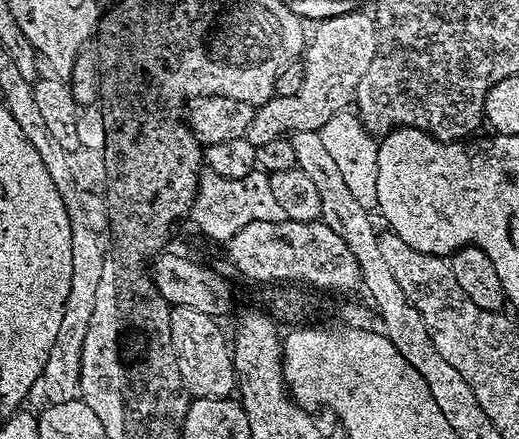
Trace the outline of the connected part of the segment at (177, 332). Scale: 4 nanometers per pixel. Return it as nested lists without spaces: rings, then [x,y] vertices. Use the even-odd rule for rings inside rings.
[[[175,304],[171,307],[172,342],[176,346],[176,358],[180,362],[182,380],[191,397],[229,397],[235,391],[236,373],[232,344],[228,336],[226,340],[218,324],[221,323],[215,317],[200,314],[200,310],[192,310],[192,306]]]

